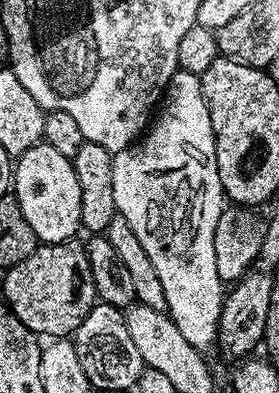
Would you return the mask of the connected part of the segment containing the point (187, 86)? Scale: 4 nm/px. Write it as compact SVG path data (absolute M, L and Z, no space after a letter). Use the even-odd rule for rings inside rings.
M177 69L168 82L166 97L150 129L142 140L117 152L112 159L112 167L116 212L124 217L130 228L134 228L134 236L142 240L142 248L146 248L146 256L150 256L150 264L158 272L158 280L162 280L167 315L196 350L204 352L207 346L215 347L226 286L218 276L218 264L214 261L214 228L218 228L218 216L225 208L226 195L218 176L214 128L199 74Z

